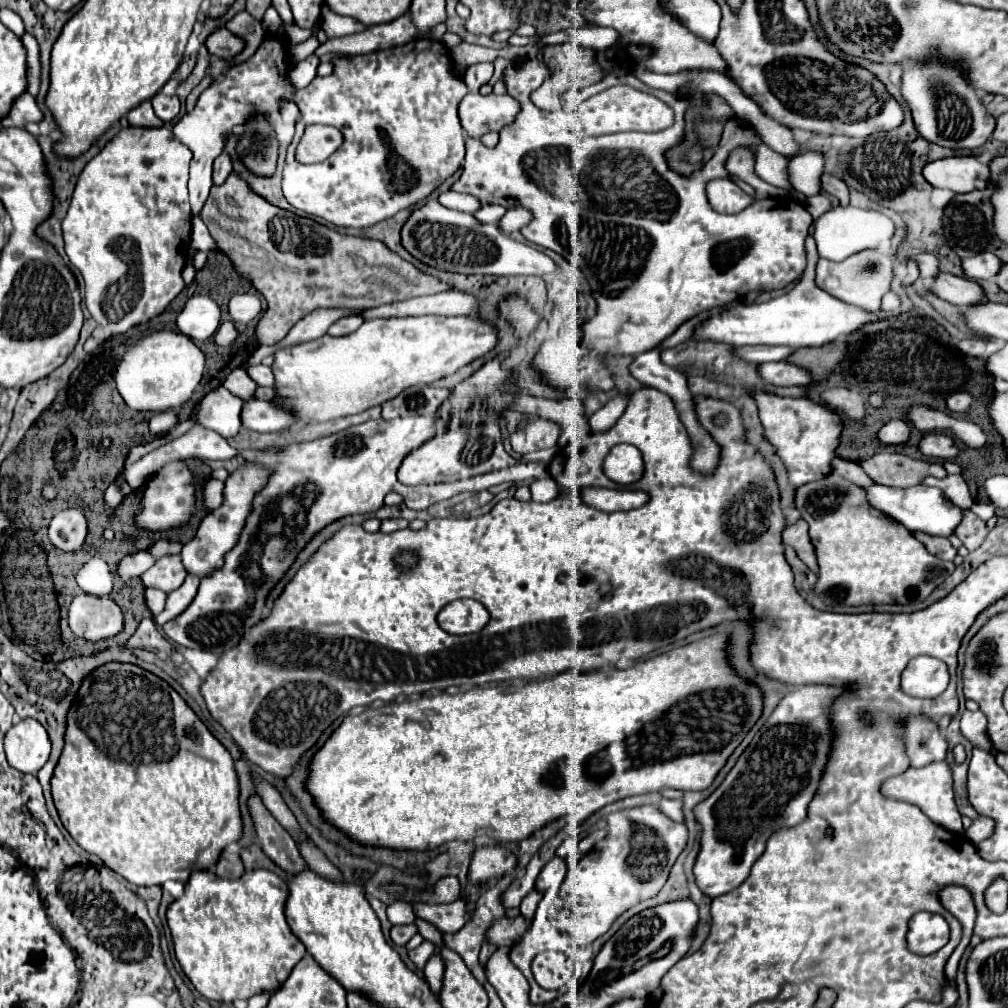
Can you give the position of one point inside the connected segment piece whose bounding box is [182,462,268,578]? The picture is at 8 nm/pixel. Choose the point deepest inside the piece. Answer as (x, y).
(217, 534)

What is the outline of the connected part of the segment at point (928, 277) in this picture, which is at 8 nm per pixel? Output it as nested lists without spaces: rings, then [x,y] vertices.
[[[918,254],[918,256],[908,256],[908,260],[916,262],[920,268],[920,278],[926,282],[932,282],[932,278],[938,274],[938,260],[932,254]]]

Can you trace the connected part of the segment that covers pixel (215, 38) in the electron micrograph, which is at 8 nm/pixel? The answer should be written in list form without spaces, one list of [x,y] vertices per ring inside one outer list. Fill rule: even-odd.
[[[220,26],[206,38],[206,48],[210,54],[228,60],[234,58],[238,52],[242,52],[244,42],[240,38],[234,38],[234,34],[226,30],[226,26]]]

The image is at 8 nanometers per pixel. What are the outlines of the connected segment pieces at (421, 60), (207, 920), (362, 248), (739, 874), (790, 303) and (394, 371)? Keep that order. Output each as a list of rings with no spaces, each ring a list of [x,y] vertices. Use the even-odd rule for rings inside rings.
[[[418,38],[390,50],[334,60],[334,72],[330,76],[316,76],[306,88],[294,94],[300,122],[296,122],[296,134],[288,146],[282,170],[282,192],[286,200],[294,208],[320,216],[330,224],[366,228],[428,198],[462,166],[464,136],[458,120],[458,104],[466,94],[464,80],[452,74],[450,54],[438,40]],[[308,124],[336,126],[344,134],[344,142],[328,160],[314,164],[316,168],[312,164],[298,168],[294,150]]]
[[[206,870],[206,872],[194,872],[190,876],[190,880],[186,882],[186,890],[184,890],[184,896],[180,900],[174,900],[170,906],[168,906],[168,926],[170,926],[170,932],[172,932],[172,942],[174,942],[174,952],[176,952],[176,958],[184,970],[184,974],[190,978],[190,982],[194,984],[194,988],[210,1002],[224,1002],[224,1004],[230,1004],[234,1000],[248,1000],[252,998],[254,994],[262,994],[262,992],[274,992],[278,990],[284,980],[288,978],[288,974],[292,972],[292,968],[304,958],[306,950],[304,950],[304,944],[292,934],[286,918],[284,918],[284,898],[288,898],[288,882],[284,882],[282,878],[278,878],[276,874],[268,872],[268,870],[254,870],[254,872],[244,872],[242,878],[238,880],[224,880],[224,878],[218,878],[212,870]]]
[[[232,172],[222,186],[212,186],[201,211],[201,219],[218,249],[228,256],[238,274],[248,278],[268,302],[268,310],[260,318],[256,330],[260,344],[272,346],[280,342],[298,320],[320,306],[376,308],[422,294],[452,290],[450,284],[420,272],[414,264],[392,254],[384,242],[338,234],[336,230],[302,216],[292,218],[292,226],[288,226],[288,216],[280,214],[280,210],[282,208],[272,206],[266,198],[254,194],[254,190]],[[278,238],[284,238],[284,248],[278,244]]]
[[[800,686],[786,694],[724,782],[694,808],[702,836],[692,872],[706,896],[714,898],[738,888],[764,852],[768,836],[806,818],[808,802],[818,788],[832,742],[828,704],[840,692],[832,686]]]
[[[812,235],[806,238],[806,254],[808,254],[808,266],[804,270],[804,276],[788,294],[762,302],[762,304],[756,304],[756,302],[738,304],[738,306],[720,310],[714,316],[702,320],[694,328],[690,340],[698,340],[698,342],[710,340],[710,342],[720,342],[730,346],[748,346],[748,344],[772,344],[772,346],[790,346],[790,348],[822,346],[826,342],[846,338],[848,334],[852,334],[866,322],[878,320],[876,314],[844,304],[814,284],[814,266],[818,262],[818,252],[816,252],[816,243]]]
[[[408,316],[408,318],[374,318],[366,320],[356,332],[340,338],[322,336],[312,342],[282,348],[274,354],[276,404],[288,404],[302,422],[326,422],[392,400],[402,390],[416,384],[432,384],[462,366],[486,356],[498,346],[498,328],[482,318],[472,316]]]

